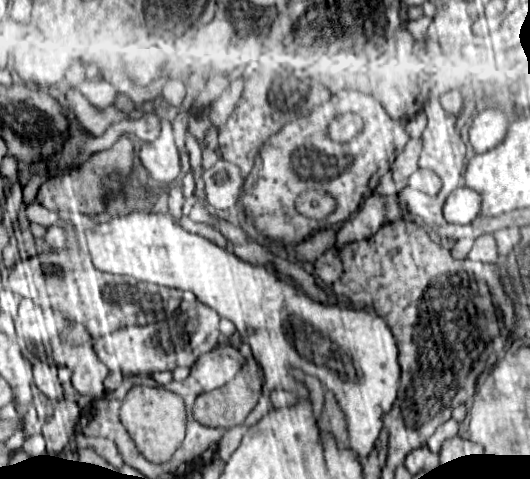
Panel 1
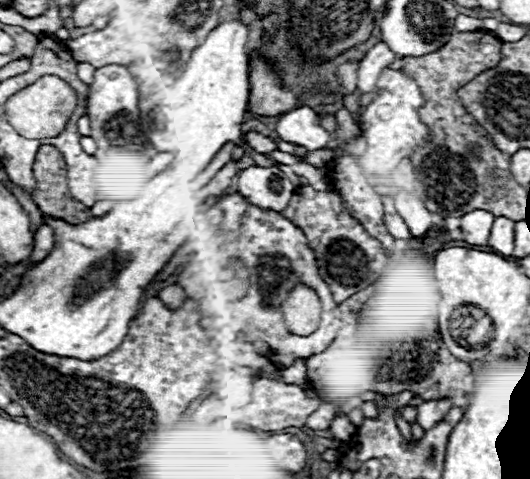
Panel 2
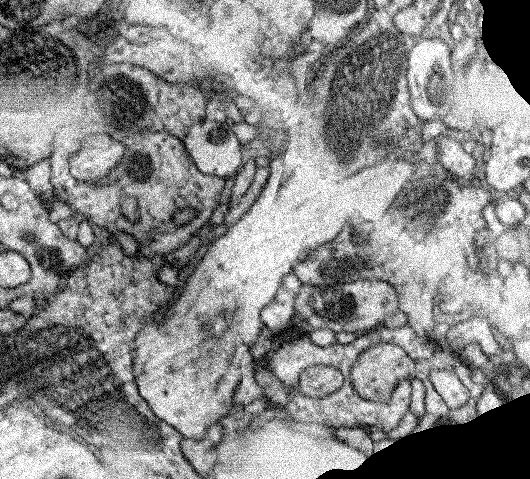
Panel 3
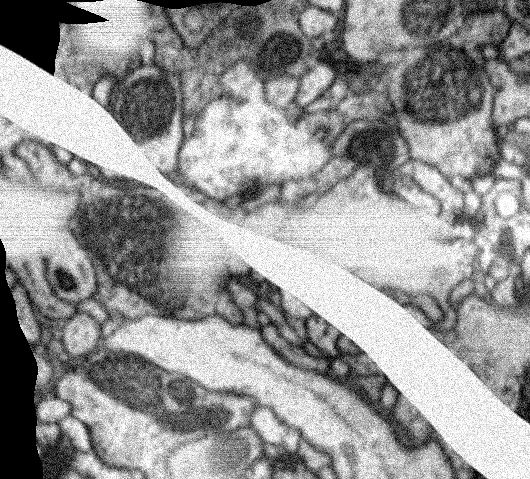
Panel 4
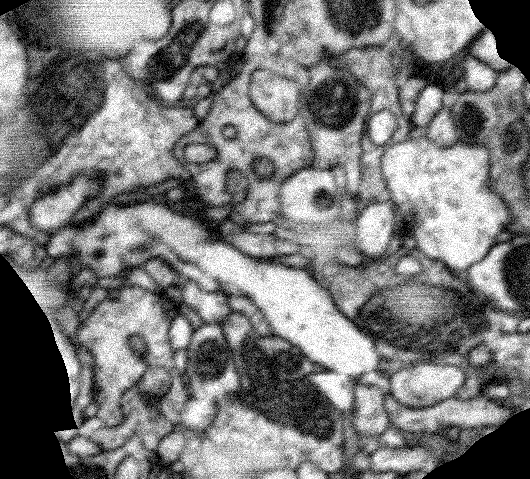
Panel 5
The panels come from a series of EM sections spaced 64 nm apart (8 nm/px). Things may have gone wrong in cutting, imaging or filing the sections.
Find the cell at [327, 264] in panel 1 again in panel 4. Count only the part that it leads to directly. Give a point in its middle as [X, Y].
[389, 396]

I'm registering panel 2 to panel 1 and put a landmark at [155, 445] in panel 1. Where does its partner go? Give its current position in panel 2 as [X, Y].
[17, 108]

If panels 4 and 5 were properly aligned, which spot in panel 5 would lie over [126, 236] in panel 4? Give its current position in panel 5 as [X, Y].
[446, 326]

